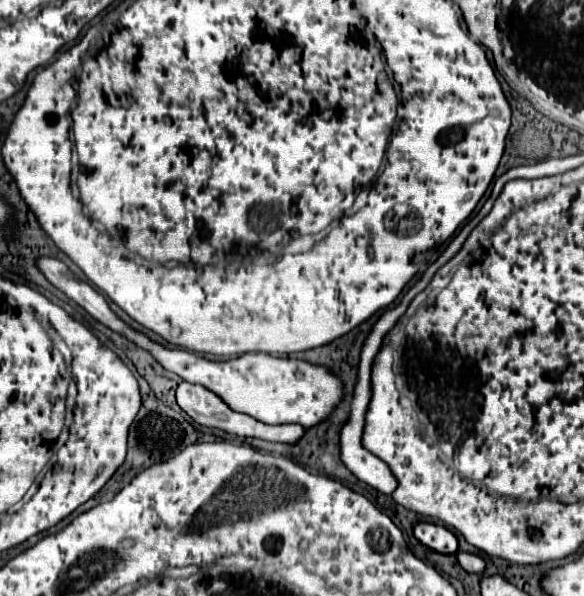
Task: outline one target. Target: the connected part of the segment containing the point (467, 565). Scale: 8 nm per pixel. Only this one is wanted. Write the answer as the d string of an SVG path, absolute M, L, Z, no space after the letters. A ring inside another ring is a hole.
M457 552L455 556L457 556L459 564L461 564L467 572L483 574L483 572L485 572L485 568L487 568L485 560L483 560L483 558L479 558L479 556L475 556L475 554L469 554L469 552Z

